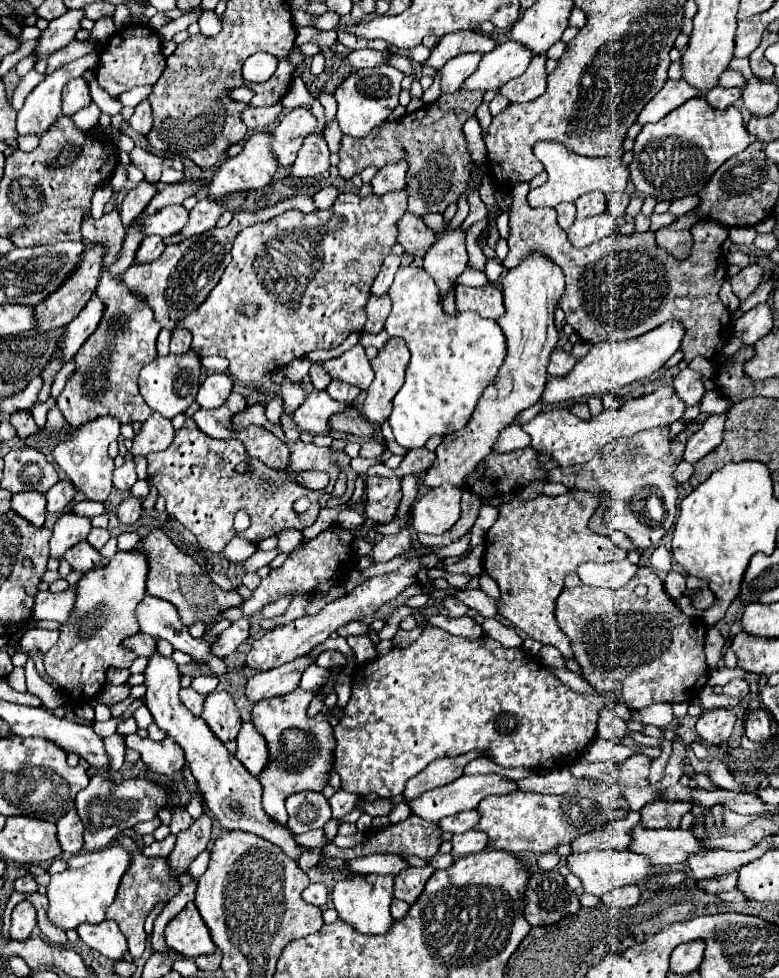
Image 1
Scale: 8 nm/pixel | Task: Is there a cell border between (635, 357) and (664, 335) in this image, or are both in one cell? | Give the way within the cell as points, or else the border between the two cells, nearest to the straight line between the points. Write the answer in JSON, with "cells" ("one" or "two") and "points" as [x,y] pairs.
{"cells":"one","points":[[651,352]]}

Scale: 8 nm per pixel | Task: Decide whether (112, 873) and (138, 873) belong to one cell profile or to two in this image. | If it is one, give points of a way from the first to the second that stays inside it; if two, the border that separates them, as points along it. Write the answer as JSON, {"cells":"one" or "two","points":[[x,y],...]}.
{"cells":"two","points":[[105,918],[108,907],[116,898],[120,881],[131,865],[130,852],[116,844]]}

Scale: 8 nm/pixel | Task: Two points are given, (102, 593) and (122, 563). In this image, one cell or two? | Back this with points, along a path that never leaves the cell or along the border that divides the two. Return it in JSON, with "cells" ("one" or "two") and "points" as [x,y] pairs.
{"cells":"one","points":[[110,582]]}

